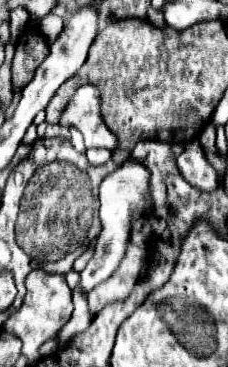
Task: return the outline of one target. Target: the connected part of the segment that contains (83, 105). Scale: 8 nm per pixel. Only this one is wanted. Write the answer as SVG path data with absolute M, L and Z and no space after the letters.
M90 85L80 87L74 93L74 97L70 99L70 103L66 105L60 117L60 125L76 127L84 137L86 149L116 147L116 135L110 133L110 129L102 123L100 117L100 93Z

